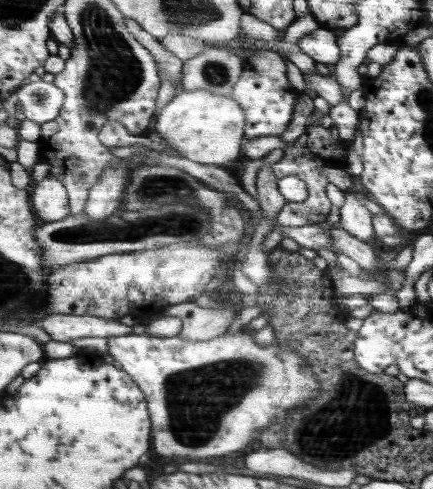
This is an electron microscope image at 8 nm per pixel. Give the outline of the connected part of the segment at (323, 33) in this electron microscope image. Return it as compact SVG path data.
M323 27L306 34L304 38L298 40L298 47L304 54L310 55L316 63L335 65L340 60L337 36L334 36L328 28Z

